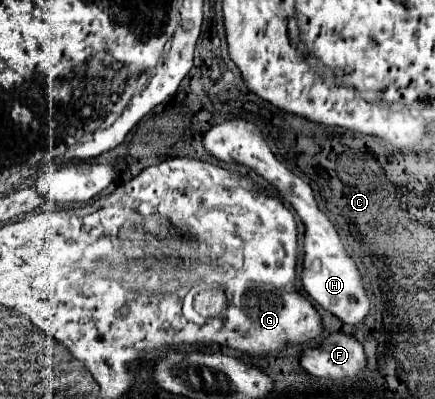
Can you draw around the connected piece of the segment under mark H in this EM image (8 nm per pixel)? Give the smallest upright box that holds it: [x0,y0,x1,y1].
[202,119,370,325]

